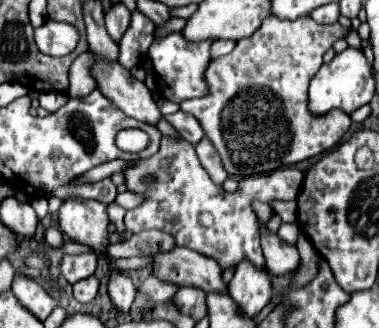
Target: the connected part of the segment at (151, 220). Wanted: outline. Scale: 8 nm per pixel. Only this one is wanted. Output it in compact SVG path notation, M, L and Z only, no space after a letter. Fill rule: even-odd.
M162 136L160 150L152 158L136 160L136 166L128 166L124 170L124 184L128 186L128 190L144 196L144 202L140 206L126 212L124 224L132 234L140 234L144 230L166 232L174 236L176 246L196 250L216 260L222 270L234 268L240 262L248 260L256 268L268 272L260 248L260 234L256 226L258 220L252 210L252 200L296 200L302 180L304 174L298 168L280 168L270 174L244 178L238 192L226 192L216 186L210 176L206 176L206 170L200 166L194 146L190 146L184 138ZM146 174L158 176L156 184L144 186L142 178Z

